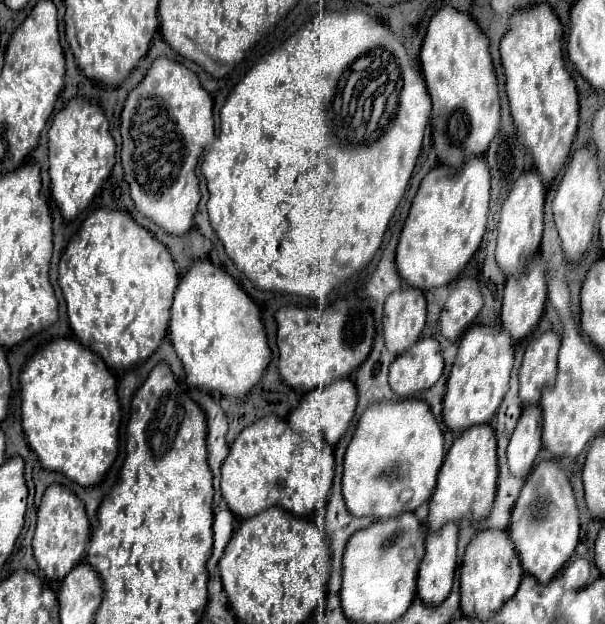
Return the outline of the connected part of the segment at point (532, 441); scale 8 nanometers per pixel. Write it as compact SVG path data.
M539 405L523 409L507 447L509 469L515 477L527 477L533 469L535 457L541 451L541 423L543 417Z

